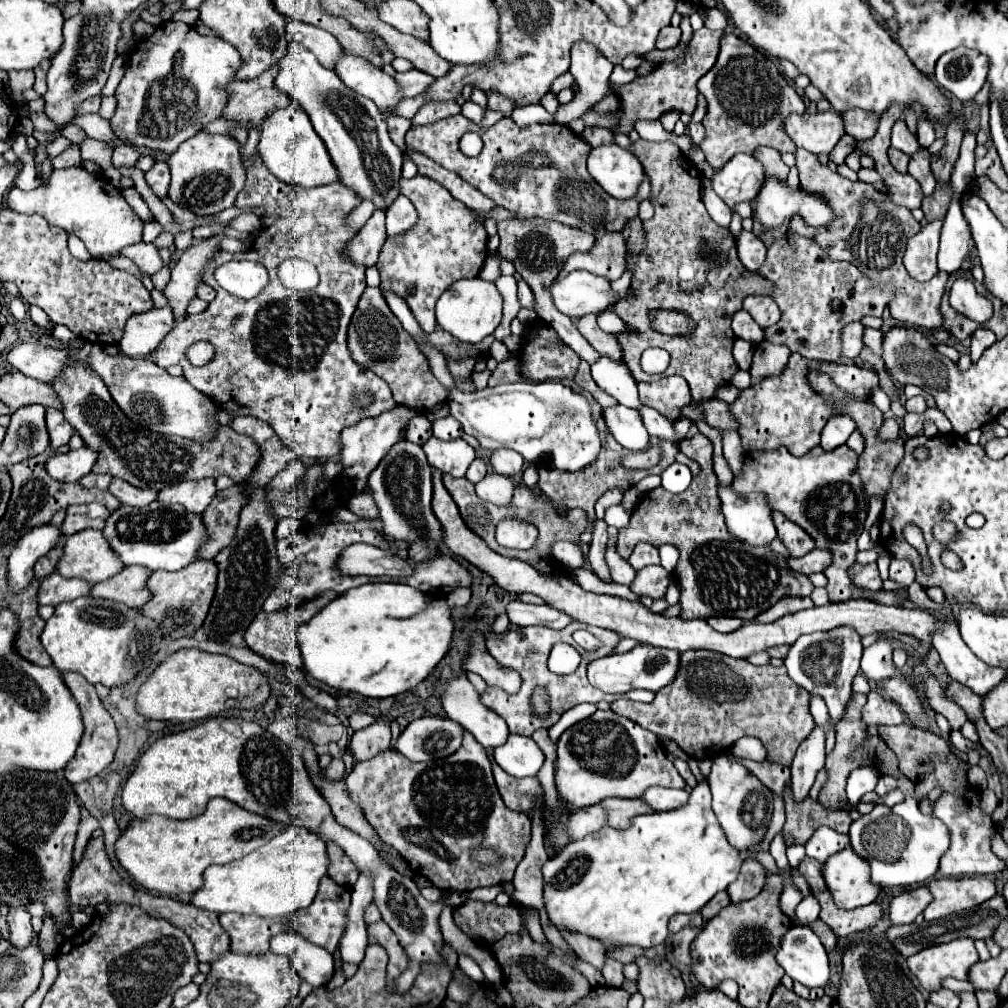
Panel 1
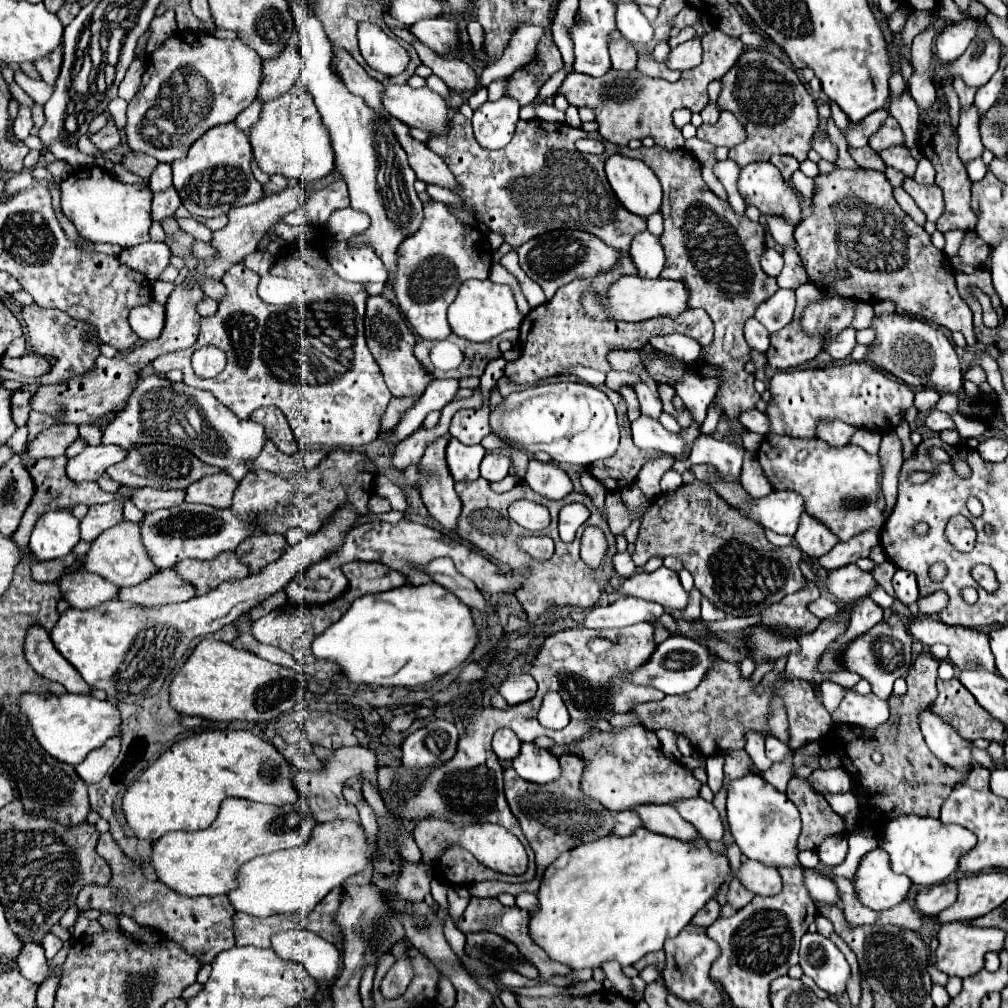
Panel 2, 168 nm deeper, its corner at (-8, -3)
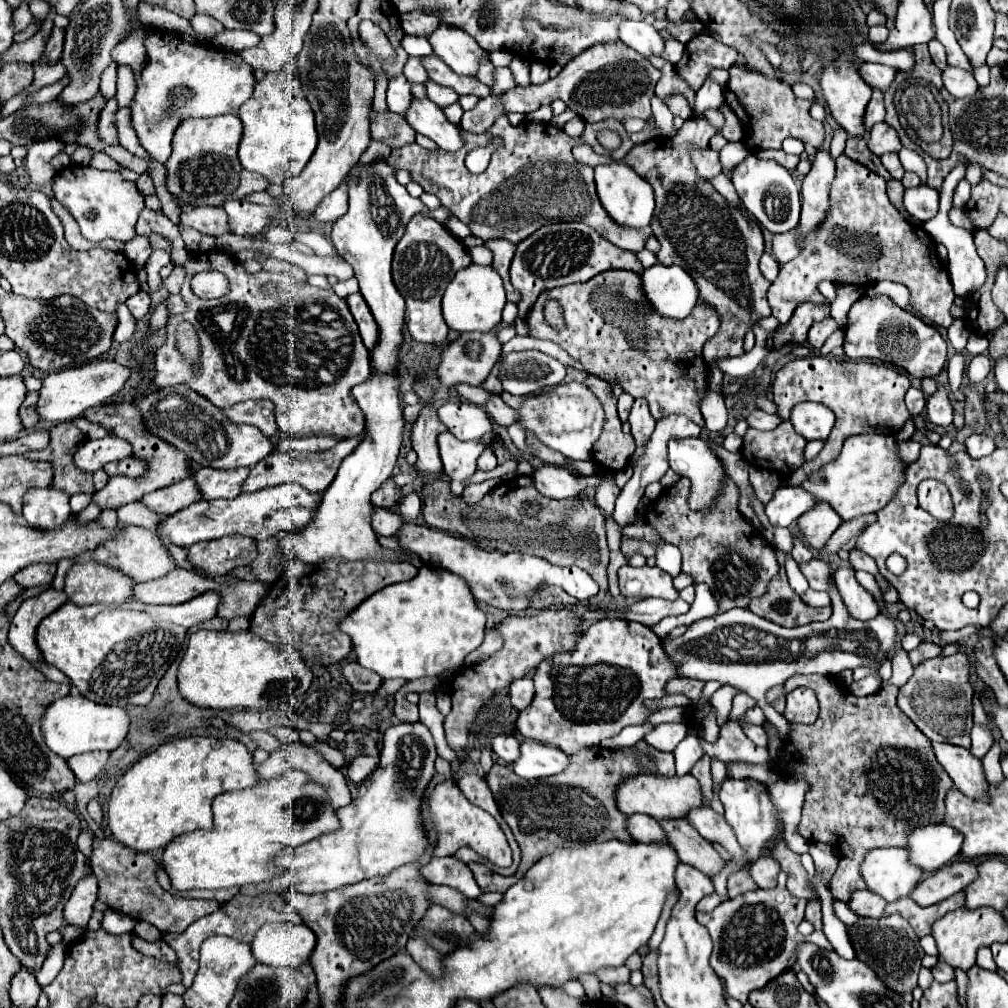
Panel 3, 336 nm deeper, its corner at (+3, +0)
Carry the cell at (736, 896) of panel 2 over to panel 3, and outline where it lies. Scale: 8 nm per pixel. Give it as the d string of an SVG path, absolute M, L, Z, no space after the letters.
M743 869L743 871L739 871L739 873L733 873L733 875L729 877L729 881L727 881L727 891L729 891L729 897L731 897L731 899L737 897L737 895L741 895L741 893L753 891L753 889L757 889L757 885L755 885L753 879L749 877L747 869Z

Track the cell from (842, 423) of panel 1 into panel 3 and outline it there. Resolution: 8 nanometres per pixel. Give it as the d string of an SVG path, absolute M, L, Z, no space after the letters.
M799 403L791 411L791 423L807 441L827 439L833 429L835 415L821 403Z

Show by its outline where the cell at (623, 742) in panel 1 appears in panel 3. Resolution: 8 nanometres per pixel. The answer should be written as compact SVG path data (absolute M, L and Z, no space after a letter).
M635 775L629 779L623 779L615 789L615 803L619 805L619 811L625 815L631 813L645 813L655 819L679 819L685 817L693 807L701 805L701 787L693 775Z

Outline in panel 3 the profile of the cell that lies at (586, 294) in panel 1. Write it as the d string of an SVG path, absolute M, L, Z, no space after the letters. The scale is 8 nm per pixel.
M653 265L641 273L641 289L653 313L683 319L697 303L697 285L679 265Z

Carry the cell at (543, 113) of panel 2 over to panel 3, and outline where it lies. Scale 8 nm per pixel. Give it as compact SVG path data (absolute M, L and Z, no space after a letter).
M489 95L481 99L471 111L465 111L461 117L461 129L481 135L491 129L491 125L497 121L497 117L503 115L503 103L497 95Z

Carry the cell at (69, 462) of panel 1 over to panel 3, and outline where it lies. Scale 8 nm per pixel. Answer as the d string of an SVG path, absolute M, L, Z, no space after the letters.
M107 435L103 439L95 439L95 441L83 443L75 451L75 467L93 473L93 471L101 469L105 463L121 461L121 459L129 457L131 453L133 453L131 443L127 443L125 439Z

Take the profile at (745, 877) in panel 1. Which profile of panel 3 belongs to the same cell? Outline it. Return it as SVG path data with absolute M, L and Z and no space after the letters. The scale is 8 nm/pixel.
M761 857L757 861L753 861L747 871L751 875L751 879L757 883L757 887L761 889L769 889L777 885L777 873L779 873L779 863L773 857Z

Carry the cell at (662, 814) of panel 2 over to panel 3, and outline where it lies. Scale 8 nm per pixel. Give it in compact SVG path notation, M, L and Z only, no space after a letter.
M687 819L659 821L659 825L665 829L665 837L677 851L681 863L693 865L707 875L717 875L721 871L725 861L719 857L715 847L689 825Z

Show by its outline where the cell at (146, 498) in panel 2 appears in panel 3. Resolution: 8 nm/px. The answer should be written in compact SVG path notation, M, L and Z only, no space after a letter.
M187 477L169 487L163 487L163 489L143 495L141 503L165 517L165 515L171 515L171 513L199 501L199 499L201 499L201 495L199 495L199 489L195 487L195 479Z

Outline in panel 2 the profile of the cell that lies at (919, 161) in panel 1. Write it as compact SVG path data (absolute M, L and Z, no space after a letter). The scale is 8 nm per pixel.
M922 158L920 162L918 162L918 168L916 168L916 174L914 174L914 180L918 182L918 184L934 184L934 166L930 164L930 160L926 160L926 158Z

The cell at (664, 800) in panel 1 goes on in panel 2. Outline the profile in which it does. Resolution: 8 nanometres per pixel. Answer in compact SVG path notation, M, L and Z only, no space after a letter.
M698 796L698 798L682 800L682 802L674 804L674 808L680 812L680 816L684 820L688 820L690 824L694 824L696 830L706 840L720 840L722 838L722 834L724 834L722 820L720 820L718 810L710 802L706 802L706 800L702 800Z

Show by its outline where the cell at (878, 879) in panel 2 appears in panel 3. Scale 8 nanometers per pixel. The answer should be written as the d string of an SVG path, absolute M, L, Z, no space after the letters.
M871 849L861 865L861 877L871 893L877 893L887 903L907 897L921 881L923 871L907 861L907 849Z

